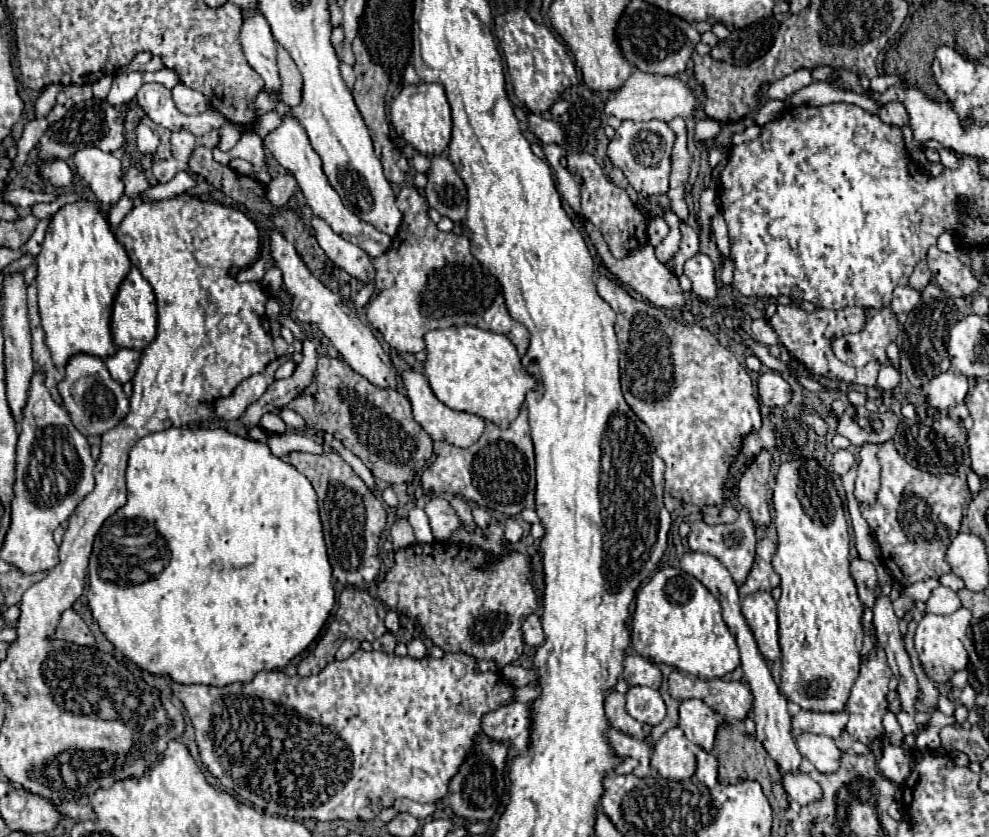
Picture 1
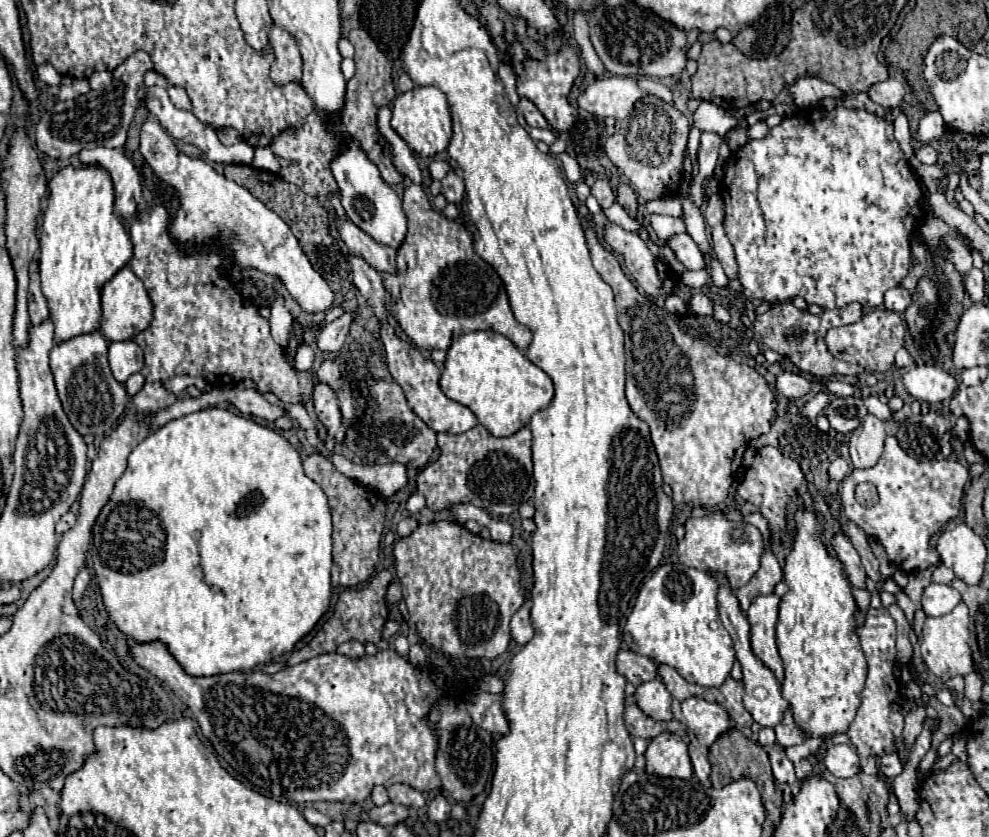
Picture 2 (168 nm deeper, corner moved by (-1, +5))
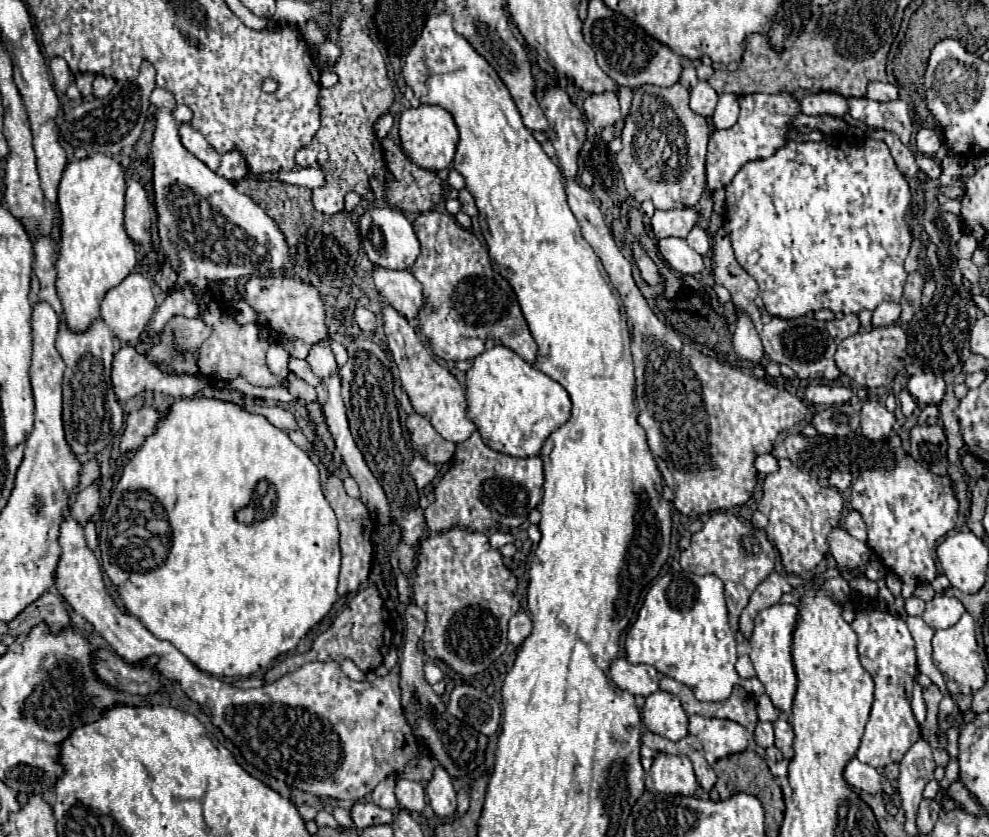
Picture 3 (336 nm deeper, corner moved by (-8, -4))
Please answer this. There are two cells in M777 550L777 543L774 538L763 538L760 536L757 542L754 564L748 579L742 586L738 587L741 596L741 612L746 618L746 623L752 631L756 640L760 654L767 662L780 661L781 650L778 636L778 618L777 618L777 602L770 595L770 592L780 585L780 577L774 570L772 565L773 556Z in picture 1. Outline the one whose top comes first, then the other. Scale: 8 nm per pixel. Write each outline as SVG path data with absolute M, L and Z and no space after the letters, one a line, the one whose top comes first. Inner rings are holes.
M760 536L757 542L754 564L748 579L742 586L738 587L741 598L756 592L771 592L780 585L780 577L772 565L773 556L777 550L774 538L763 538Z
M756 592L741 599L741 612L752 631L760 654L767 662L780 661L777 602L769 592Z

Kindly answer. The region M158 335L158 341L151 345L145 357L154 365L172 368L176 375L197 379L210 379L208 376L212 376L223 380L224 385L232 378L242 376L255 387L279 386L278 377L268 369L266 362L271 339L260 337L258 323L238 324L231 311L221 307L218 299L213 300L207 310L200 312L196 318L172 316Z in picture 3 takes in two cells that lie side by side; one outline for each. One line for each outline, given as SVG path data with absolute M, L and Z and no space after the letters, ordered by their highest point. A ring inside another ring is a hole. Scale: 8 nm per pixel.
M218 299L213 300L207 310L200 312L199 316L213 329L210 337L199 347L198 366L204 378L220 378L223 380L222 384L226 385L232 378L242 376L255 387L279 386L278 377L268 369L266 362L266 353L272 341L260 337L258 323L238 324L231 311L221 307Z
M174 315L166 322L164 329L158 334L158 341L151 345L149 353L145 357L154 365L164 365L172 368L176 375L203 379L204 377L198 366L199 347L210 337L212 331L210 325L204 323L199 315L196 318Z

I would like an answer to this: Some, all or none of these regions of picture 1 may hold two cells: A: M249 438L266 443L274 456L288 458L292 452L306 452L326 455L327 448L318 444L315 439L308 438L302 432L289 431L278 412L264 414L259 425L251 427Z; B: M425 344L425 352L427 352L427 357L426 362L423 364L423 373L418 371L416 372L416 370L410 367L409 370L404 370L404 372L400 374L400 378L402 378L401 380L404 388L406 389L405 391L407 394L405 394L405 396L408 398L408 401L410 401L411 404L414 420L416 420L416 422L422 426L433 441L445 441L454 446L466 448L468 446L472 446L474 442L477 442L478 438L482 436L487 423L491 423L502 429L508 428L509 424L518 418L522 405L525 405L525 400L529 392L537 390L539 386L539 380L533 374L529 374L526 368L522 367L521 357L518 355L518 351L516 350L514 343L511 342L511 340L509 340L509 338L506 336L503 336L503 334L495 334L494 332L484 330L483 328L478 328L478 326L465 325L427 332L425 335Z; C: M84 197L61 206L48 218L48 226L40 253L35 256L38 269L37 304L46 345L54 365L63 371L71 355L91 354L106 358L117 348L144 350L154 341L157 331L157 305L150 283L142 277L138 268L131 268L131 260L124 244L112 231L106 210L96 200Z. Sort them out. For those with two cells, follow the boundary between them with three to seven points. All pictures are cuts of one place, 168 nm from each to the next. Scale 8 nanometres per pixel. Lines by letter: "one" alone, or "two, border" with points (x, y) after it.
A: two, border (258, 427), (268, 433), (279, 434), (289, 431)
B: two, border (423, 372), (431, 391), (441, 401), (453, 409), (478, 415), (486, 423)
C: two, border (130, 270), (119, 283), (111, 304), (109, 329), (111, 340), (117, 347)

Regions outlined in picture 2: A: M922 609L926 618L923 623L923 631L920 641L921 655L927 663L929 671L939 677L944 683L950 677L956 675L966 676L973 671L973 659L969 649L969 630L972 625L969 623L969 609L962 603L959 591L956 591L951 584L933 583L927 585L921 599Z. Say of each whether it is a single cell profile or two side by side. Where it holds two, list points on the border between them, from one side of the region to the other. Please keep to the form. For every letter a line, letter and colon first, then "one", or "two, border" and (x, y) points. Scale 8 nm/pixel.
A: two, border (961, 602), (949, 612), (940, 616), (926, 617)

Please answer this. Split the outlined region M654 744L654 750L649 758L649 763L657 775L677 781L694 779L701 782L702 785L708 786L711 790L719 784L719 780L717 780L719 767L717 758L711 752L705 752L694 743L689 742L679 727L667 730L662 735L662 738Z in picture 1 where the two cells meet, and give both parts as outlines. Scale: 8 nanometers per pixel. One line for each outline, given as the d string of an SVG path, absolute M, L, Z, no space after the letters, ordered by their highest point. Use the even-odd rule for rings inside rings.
M682 729L667 730L654 744L649 763L657 775L677 781L694 779L698 747L688 741Z
M701 748L697 749L694 780L708 786L711 790L719 784L719 780L717 780L719 763L716 759L711 752L705 752Z

